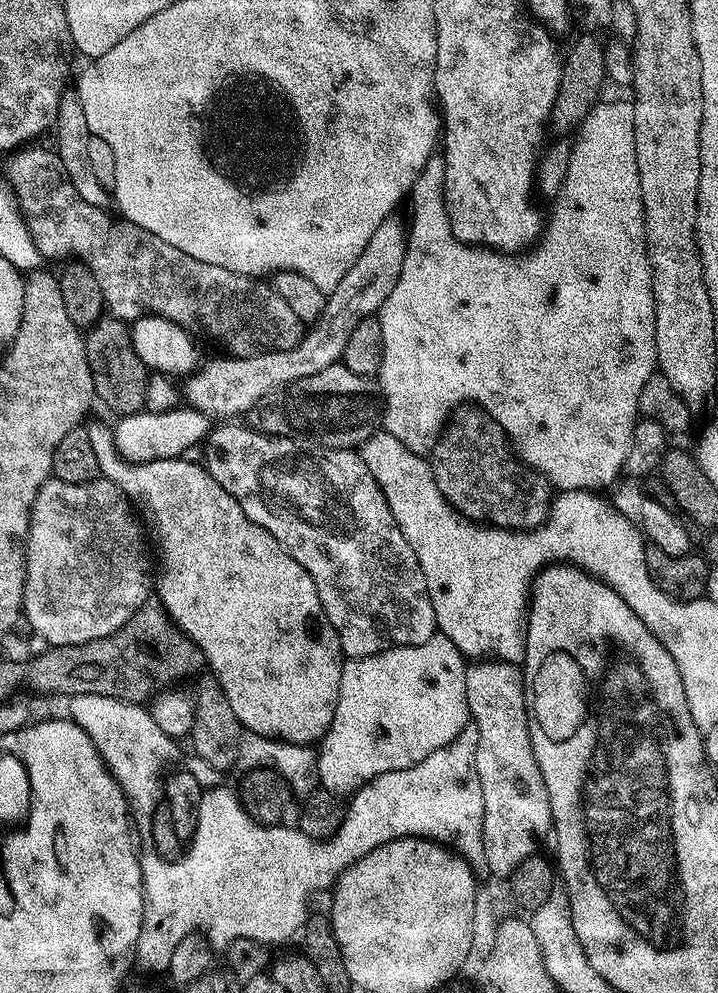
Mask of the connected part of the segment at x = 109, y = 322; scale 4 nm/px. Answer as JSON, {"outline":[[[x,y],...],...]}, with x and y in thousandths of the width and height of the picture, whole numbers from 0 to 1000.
{"outline":[[[149,316],[141,318],[132,329],[121,331],[117,338],[120,365],[131,381],[134,403],[145,406],[163,420],[180,419],[202,414],[203,393],[209,373],[187,356],[184,351],[184,331],[171,322],[162,322]]]}

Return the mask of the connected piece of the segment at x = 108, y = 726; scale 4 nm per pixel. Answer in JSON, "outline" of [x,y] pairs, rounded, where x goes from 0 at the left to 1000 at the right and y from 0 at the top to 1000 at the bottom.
{"outline":[[[142,699],[102,701],[97,709],[97,724],[120,737],[125,747],[131,747],[146,772],[162,785],[163,793],[173,798],[182,829],[189,832],[206,831],[212,827],[212,816],[220,810],[220,798],[219,795],[217,798],[212,795],[210,779],[195,774],[195,765],[226,760],[228,748],[235,748],[237,742],[214,727],[210,716],[201,709],[182,709],[180,705],[166,705]]]}

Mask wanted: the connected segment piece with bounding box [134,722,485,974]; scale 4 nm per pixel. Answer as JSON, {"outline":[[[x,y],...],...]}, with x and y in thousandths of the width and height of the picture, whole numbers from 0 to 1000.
{"outline":[[[655,727],[643,735],[643,739],[638,739],[638,743],[632,743],[632,747],[627,747],[627,751],[616,751],[616,755],[604,755],[604,759],[599,759],[599,763],[588,763],[588,767],[582,767],[565,775],[543,775],[538,779],[526,779],[526,783],[521,783],[514,790],[506,790],[501,795],[490,799],[483,807],[483,810],[486,809],[485,814],[482,810],[482,817],[478,819],[474,834],[467,840],[458,842],[455,846],[435,846],[425,838],[419,838],[411,833],[407,833],[407,835],[396,834],[397,832],[390,830],[359,830],[350,826],[343,818],[337,816],[334,803],[329,801],[322,793],[295,795],[291,793],[281,800],[281,808],[276,812],[273,839],[267,841],[259,857],[252,861],[251,865],[228,866],[219,858],[210,856],[194,859],[198,892],[201,893],[201,915],[198,916],[198,937],[192,941],[192,949],[189,950],[188,970],[191,972],[196,971],[202,975],[202,980],[227,980],[235,974],[238,961],[242,960],[244,953],[269,937],[287,937],[288,945],[295,949],[301,949],[301,947],[316,949],[319,947],[330,947],[331,945],[348,945],[350,947],[359,948],[361,951],[380,953],[379,951],[390,951],[394,947],[404,946],[407,942],[408,946],[422,936],[423,928],[432,921],[430,915],[428,916],[428,906],[433,898],[440,898],[444,894],[451,893],[451,895],[455,895],[486,870],[492,870],[499,864],[515,860],[515,856],[521,856],[545,846],[558,846],[563,842],[577,842],[586,846],[606,846],[607,849],[628,854],[636,862],[642,862],[650,870],[657,871],[659,875],[673,875],[675,873],[674,809],[671,808],[671,792],[666,788],[666,779],[663,778],[664,755],[666,735],[663,730]]]}

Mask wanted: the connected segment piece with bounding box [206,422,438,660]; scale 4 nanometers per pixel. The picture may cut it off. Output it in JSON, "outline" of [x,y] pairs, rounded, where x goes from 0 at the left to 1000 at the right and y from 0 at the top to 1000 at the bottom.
{"outline":[[[306,425],[302,427],[306,428],[302,431],[299,428],[287,440],[287,448],[290,447],[287,470],[291,477],[298,481],[298,485],[304,485],[304,489],[309,489],[309,493],[315,493],[315,497],[320,497],[329,503],[331,510],[337,510],[337,514],[348,526],[354,526],[359,530],[365,530],[365,534],[382,538],[382,542],[387,542],[387,546],[404,558],[404,562],[409,562],[409,566],[415,566],[415,570],[421,570],[421,574],[426,574],[426,578],[432,578],[432,582],[437,586],[437,594],[443,594],[443,606],[448,610],[460,630],[465,630],[465,634],[472,638],[474,654],[479,656],[483,664],[515,663],[521,659],[536,657],[545,653],[582,651],[597,645],[600,640],[609,639],[604,610],[599,606],[599,598],[593,594],[593,578],[588,578],[588,570],[582,570],[582,562],[577,558],[577,554],[571,554],[571,546],[565,546],[565,538],[560,538],[554,526],[549,526],[549,518],[543,514],[543,506],[538,506],[538,497],[532,497],[521,477],[515,477],[510,465],[504,465],[500,454],[435,449],[428,452],[430,455],[418,455],[419,448],[408,445],[404,441],[372,439],[364,435],[355,435],[354,432],[345,430],[344,426]]]}

